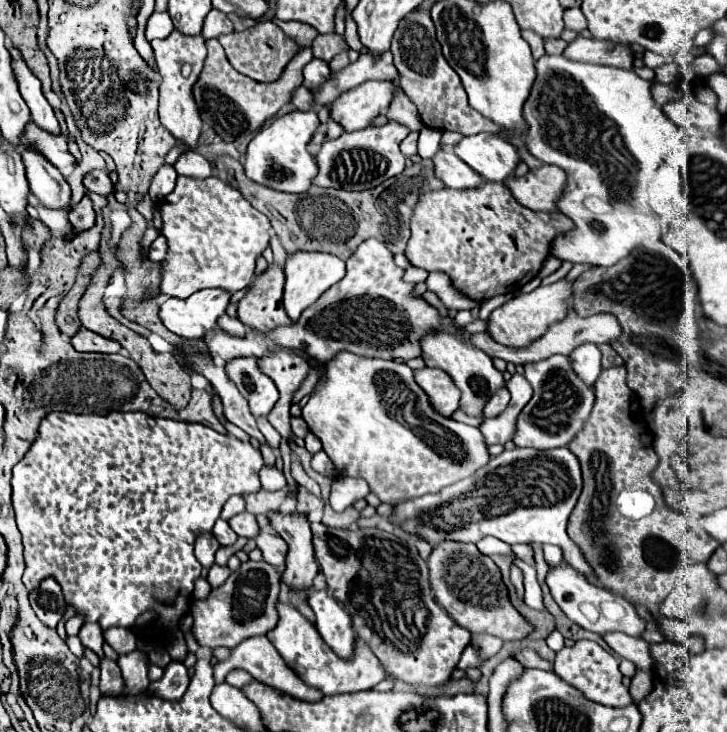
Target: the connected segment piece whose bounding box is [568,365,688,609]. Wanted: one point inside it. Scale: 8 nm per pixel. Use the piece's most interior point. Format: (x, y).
(639, 560)

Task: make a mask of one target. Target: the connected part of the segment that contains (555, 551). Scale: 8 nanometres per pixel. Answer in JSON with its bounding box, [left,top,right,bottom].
[544,545,564,567]

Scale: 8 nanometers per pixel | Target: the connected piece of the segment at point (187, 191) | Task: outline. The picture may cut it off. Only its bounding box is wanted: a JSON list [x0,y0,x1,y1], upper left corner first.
[158,175,270,299]

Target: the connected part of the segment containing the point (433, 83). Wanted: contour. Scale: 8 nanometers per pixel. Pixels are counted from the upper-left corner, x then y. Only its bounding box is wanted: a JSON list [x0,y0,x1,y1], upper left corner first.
[390,9,506,135]

